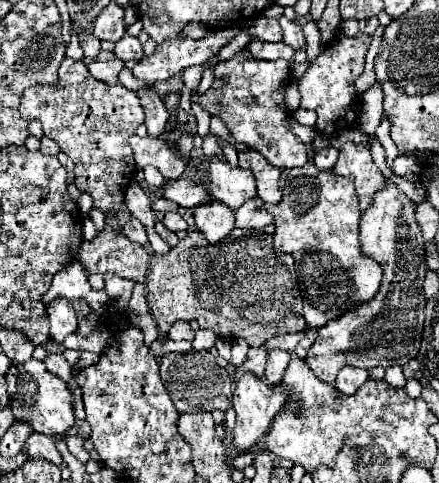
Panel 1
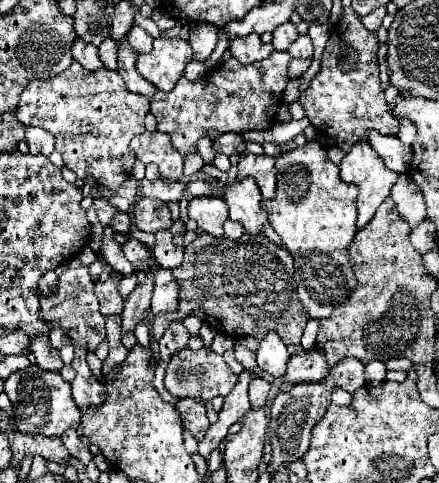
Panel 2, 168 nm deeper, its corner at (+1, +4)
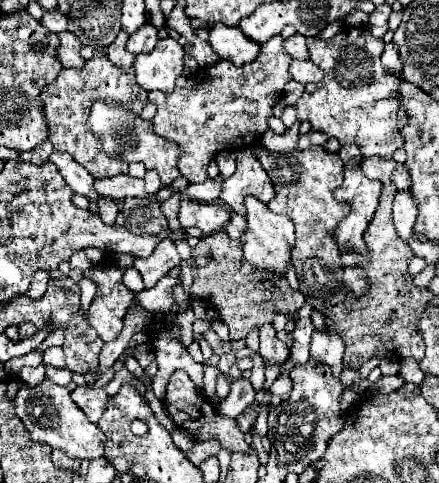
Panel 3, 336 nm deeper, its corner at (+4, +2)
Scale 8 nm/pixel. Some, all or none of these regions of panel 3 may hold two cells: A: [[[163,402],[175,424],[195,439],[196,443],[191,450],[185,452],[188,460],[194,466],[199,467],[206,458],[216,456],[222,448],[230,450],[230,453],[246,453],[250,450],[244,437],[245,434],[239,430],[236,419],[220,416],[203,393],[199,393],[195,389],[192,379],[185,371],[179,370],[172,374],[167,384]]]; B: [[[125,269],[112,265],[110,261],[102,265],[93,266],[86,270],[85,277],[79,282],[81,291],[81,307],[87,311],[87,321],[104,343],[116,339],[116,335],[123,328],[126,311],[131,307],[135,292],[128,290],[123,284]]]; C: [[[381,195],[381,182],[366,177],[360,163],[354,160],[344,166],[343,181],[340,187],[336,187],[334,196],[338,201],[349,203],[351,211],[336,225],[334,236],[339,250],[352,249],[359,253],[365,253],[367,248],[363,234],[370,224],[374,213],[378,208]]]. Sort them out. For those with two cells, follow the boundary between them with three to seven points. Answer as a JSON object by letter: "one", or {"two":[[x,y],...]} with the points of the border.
{"A":{"two":[[195,441],[215,437],[223,447]]},"B":{"two":[[85,277],[91,280],[96,287],[86,310]]},"C":"one"}

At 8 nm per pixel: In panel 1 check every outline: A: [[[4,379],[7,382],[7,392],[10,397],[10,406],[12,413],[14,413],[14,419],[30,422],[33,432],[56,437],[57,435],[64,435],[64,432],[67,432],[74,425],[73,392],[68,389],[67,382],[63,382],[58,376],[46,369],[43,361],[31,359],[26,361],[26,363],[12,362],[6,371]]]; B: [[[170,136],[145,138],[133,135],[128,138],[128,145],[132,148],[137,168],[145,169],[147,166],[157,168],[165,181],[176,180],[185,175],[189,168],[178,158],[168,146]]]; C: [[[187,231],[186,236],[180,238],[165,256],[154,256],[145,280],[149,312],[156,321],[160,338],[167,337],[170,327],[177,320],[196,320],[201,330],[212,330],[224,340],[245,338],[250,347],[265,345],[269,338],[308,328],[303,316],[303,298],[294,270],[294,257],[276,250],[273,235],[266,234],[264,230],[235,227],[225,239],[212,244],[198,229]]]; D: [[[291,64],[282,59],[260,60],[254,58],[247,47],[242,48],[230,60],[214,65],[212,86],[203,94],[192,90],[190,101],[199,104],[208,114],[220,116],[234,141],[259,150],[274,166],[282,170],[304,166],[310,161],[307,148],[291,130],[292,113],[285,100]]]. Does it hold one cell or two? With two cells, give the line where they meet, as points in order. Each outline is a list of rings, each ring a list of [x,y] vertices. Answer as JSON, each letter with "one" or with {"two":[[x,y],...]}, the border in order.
{"A":"one","B":"one","C":"one","D":"one"}

